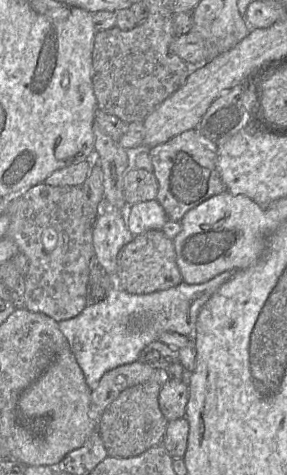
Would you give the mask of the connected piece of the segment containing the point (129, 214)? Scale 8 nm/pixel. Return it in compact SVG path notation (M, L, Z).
M157 200L136 203L126 208L126 225L134 236L150 230L162 230L167 220Z

